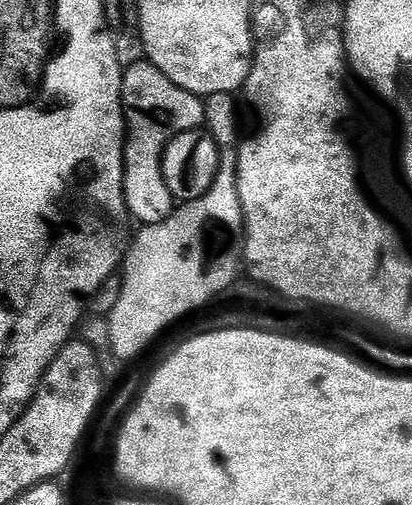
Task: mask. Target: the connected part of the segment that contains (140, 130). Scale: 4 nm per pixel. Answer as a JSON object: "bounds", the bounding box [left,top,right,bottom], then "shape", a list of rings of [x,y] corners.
{"bounds":[122,61,206,224],"shape":[[[149,61],[134,63],[122,72],[122,106],[126,113],[126,208],[139,224],[163,223],[176,209],[176,200],[164,179],[162,159],[166,146],[186,131],[197,131],[206,122],[206,104],[191,91],[180,89]]]}

